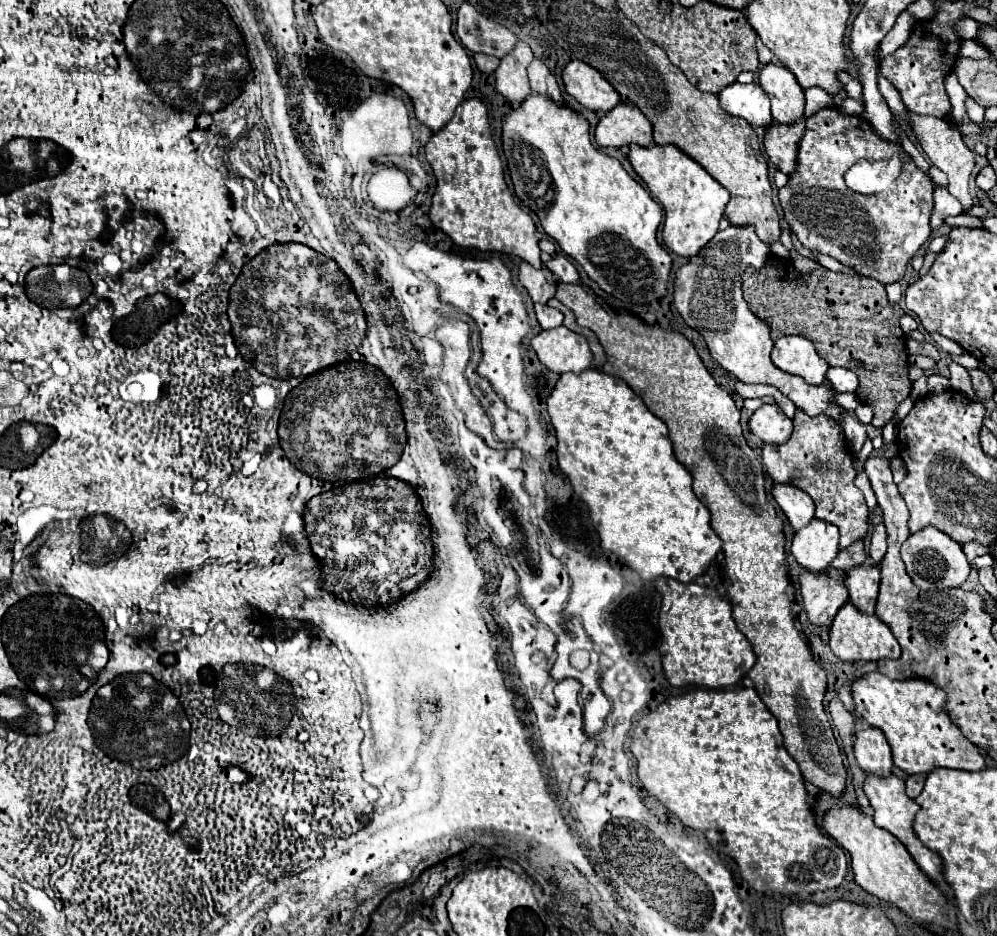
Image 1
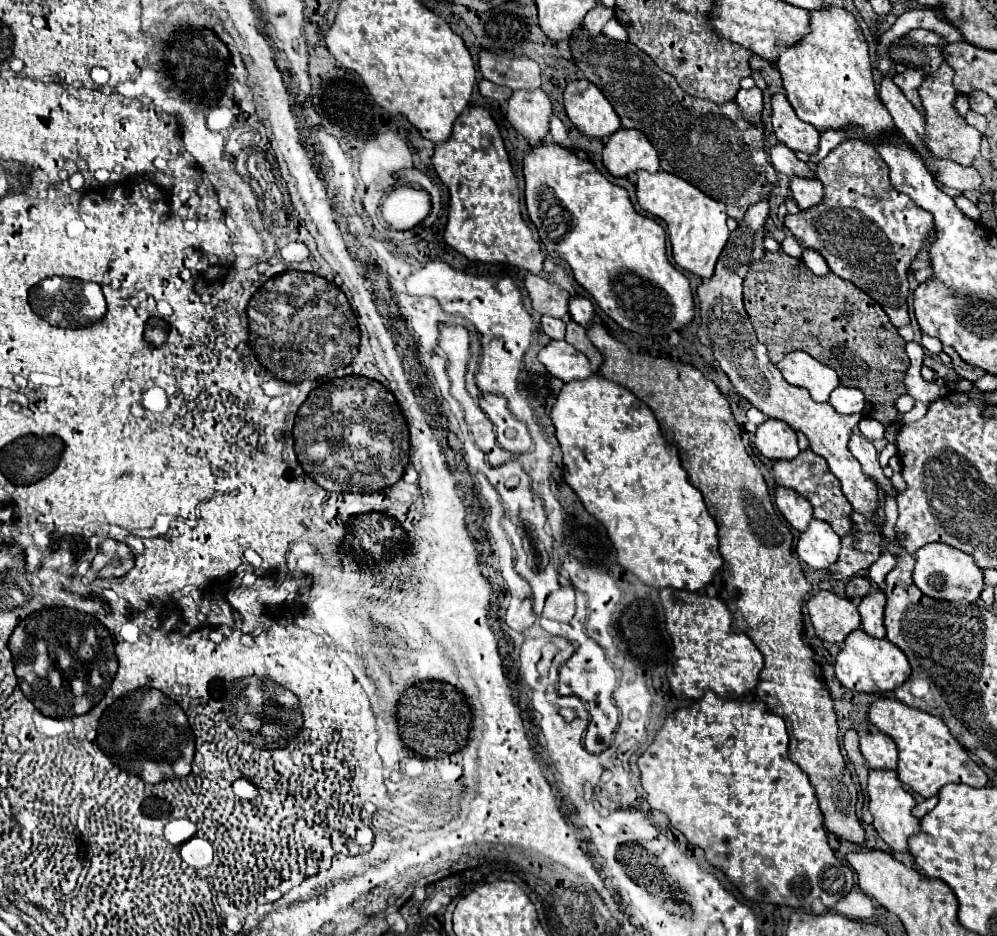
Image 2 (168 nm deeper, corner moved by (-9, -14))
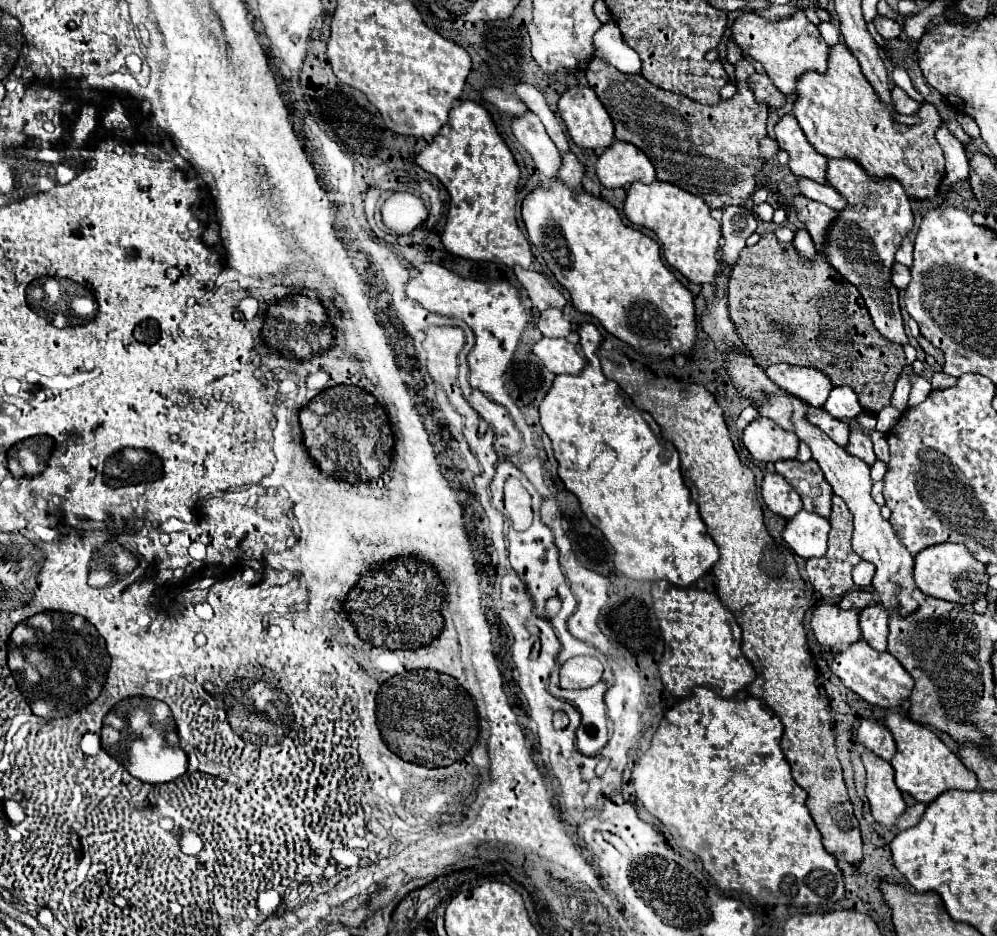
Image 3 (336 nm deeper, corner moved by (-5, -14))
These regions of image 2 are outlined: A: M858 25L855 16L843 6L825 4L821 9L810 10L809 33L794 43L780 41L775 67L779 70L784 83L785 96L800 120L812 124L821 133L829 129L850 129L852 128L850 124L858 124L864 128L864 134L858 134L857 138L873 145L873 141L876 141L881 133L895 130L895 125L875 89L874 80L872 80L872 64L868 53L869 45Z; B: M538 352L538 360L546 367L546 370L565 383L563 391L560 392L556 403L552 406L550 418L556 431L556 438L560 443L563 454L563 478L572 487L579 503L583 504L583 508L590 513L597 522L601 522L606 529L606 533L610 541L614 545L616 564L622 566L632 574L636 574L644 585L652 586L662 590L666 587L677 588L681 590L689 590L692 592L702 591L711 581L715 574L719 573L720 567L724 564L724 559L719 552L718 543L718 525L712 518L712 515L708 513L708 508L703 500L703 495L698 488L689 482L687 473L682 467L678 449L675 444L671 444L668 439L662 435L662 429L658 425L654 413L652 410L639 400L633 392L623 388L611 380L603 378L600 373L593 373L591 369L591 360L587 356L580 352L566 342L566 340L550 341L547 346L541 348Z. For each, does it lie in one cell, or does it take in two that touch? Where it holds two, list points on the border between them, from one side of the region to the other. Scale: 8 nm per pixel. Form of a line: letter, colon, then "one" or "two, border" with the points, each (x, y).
A: one
B: two, border (593, 375), (585, 379), (574, 379), (565, 383)

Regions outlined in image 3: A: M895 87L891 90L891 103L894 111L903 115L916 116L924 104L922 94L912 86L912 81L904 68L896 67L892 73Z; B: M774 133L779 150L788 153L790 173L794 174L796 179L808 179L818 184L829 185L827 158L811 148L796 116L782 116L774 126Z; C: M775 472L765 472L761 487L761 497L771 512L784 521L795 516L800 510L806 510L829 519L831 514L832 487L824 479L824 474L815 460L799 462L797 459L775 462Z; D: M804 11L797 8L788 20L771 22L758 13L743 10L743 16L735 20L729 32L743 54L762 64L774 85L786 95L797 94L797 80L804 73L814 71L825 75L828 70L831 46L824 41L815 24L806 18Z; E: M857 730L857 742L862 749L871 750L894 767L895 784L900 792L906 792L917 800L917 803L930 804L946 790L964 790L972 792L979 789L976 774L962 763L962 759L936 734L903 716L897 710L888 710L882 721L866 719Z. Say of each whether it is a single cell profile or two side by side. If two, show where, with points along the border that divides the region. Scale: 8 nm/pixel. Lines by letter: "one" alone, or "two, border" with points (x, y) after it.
A: two, border (896, 86), (901, 87), (920, 105)
B: one
C: two, border (775, 470), (799, 495), (803, 508)
D: one
E: two, border (882, 721), (892, 734), (896, 748), (888, 760)

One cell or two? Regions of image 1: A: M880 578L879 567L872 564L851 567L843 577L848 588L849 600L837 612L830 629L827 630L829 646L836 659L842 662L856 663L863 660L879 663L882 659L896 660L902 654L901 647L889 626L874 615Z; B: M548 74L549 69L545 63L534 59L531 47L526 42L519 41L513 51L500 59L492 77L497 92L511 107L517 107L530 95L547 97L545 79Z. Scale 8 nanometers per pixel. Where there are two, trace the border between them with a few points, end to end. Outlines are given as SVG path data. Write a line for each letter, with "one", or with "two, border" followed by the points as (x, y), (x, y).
A: two, border (847, 601), (850, 601), (863, 613), (873, 615)
B: two, border (533, 58), (527, 67), (530, 94)

